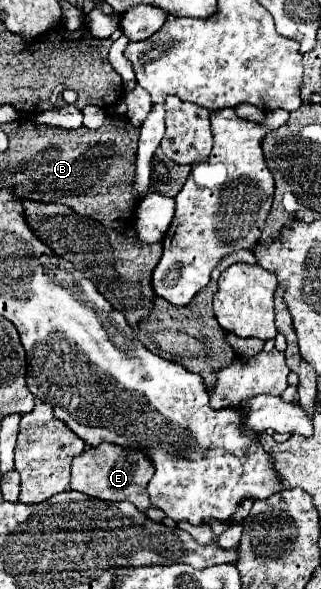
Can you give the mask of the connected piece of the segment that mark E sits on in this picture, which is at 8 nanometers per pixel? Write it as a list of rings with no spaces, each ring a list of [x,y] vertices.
[[[100,443],[98,447],[88,449],[78,457],[74,457],[70,489],[104,501],[130,501],[140,511],[146,511],[152,507],[146,493],[146,485],[152,479],[152,475],[154,475],[154,467],[150,459],[144,457],[142,453],[136,453],[134,449],[116,447],[112,443]]]

